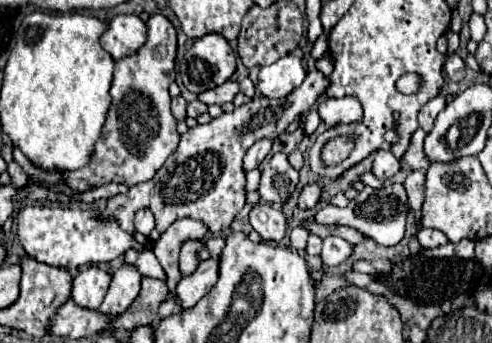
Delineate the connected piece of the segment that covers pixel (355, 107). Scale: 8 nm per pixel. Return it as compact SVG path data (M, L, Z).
M354 96L326 98L320 104L318 114L332 128L334 124L352 124L362 120L362 106Z

